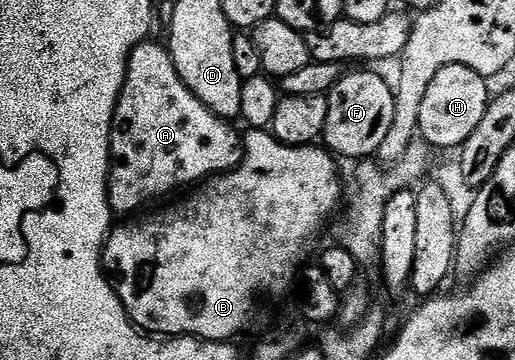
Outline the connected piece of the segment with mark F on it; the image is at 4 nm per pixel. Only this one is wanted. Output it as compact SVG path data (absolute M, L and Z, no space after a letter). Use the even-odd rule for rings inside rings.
M350 72L341 77L326 96L328 118L324 133L324 144L335 157L373 157L392 127L395 89L382 76L374 72ZM326 140L326 141L325 141Z

